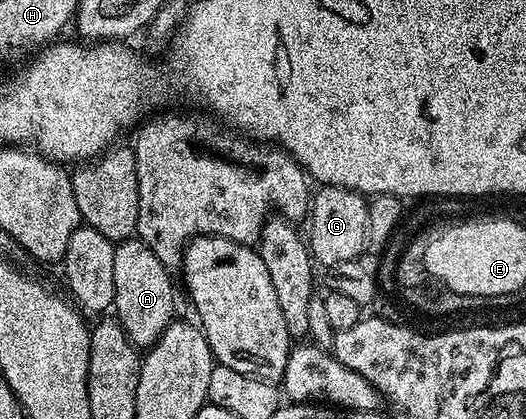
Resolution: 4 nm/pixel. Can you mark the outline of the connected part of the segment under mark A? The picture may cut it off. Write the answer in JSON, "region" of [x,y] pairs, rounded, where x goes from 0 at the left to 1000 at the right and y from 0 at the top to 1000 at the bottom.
{"region":[[[241,573],[219,585],[217,642],[221,706],[213,740],[221,764],[236,783],[255,826],[283,831],[321,783],[333,757],[331,683],[323,675],[325,647],[317,644],[312,630],[304,630],[304,621],[297,621],[297,611],[274,580],[260,573]]]}

